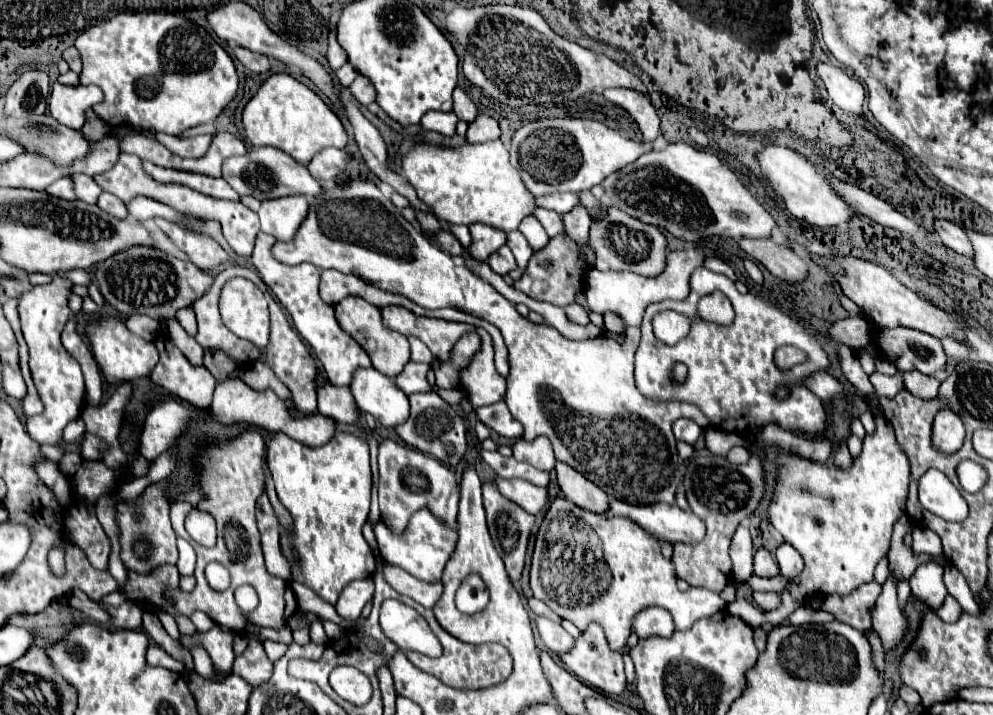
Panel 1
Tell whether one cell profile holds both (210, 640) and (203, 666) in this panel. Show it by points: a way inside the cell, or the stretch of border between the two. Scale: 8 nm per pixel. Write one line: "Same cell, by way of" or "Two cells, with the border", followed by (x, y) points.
Two cells, with the border (189, 650), (194, 645), (204, 647), (208, 655), (210, 655), (217, 678)

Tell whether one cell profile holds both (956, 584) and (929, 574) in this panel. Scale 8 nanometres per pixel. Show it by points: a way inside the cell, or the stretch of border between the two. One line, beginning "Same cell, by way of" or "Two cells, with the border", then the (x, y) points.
Two cells, with the border (943, 566), (943, 580), (949, 594)

